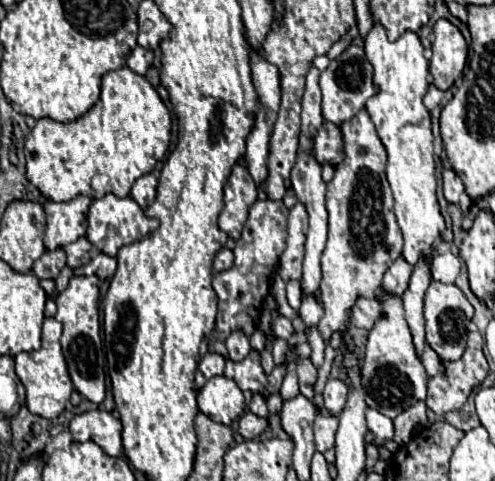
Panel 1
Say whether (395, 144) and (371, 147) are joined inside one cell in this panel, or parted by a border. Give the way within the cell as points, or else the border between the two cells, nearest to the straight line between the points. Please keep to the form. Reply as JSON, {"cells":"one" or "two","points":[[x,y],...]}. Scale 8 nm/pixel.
{"cells":"two","points":[[365,108],[368,110],[370,119],[376,126],[378,137],[382,140],[383,146],[387,151],[385,172],[394,200]]}

